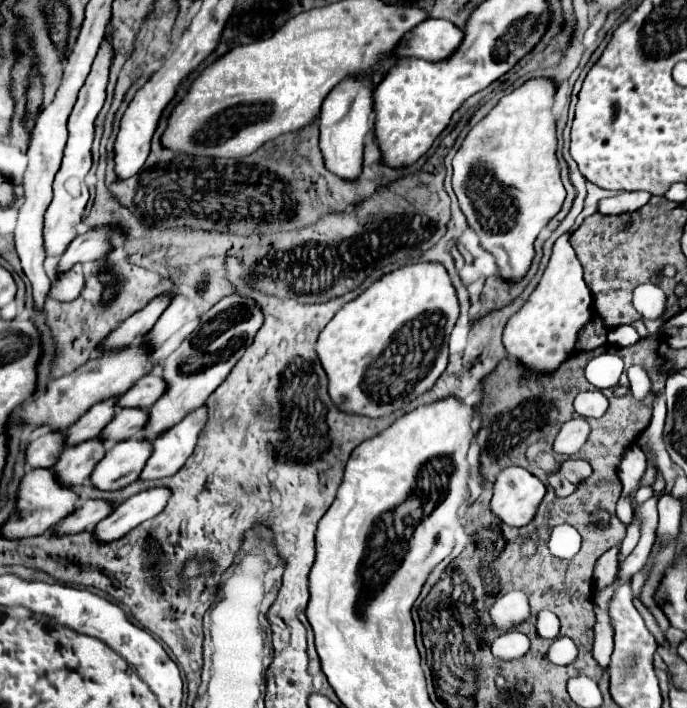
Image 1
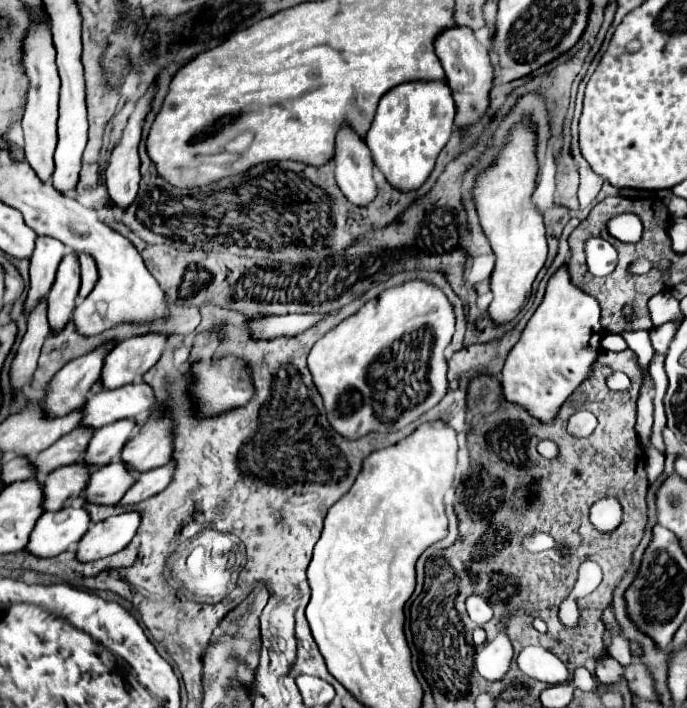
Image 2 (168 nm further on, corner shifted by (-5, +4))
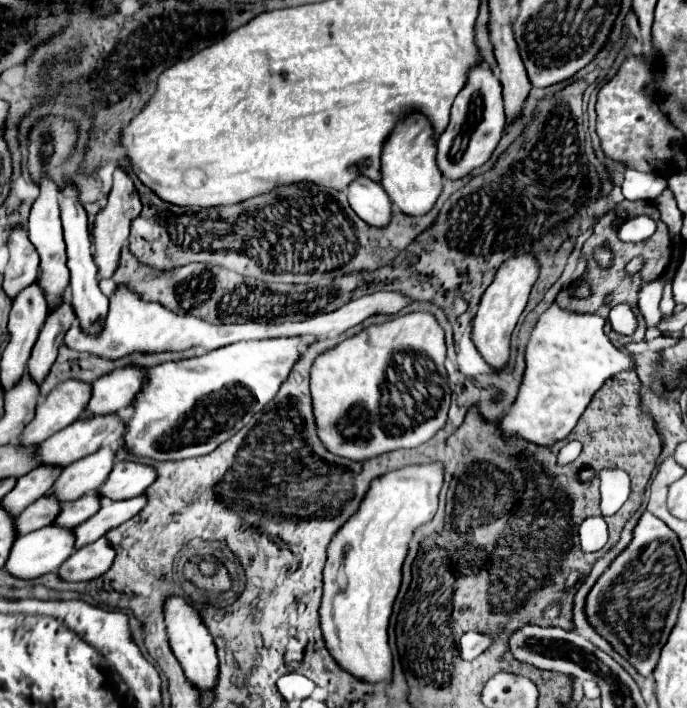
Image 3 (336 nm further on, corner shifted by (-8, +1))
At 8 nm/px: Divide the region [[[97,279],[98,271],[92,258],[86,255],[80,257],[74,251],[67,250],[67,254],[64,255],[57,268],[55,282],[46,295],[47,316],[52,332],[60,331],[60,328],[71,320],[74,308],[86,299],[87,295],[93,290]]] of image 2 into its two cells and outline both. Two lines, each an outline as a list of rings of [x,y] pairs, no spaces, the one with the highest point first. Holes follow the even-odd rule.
[[[70,250],[59,263],[55,282],[46,295],[47,316],[52,332],[60,331],[72,318],[80,288],[80,264],[80,255]]]
[[[81,255],[80,264],[80,288],[76,296],[76,306],[86,299],[87,295],[93,290],[96,280],[98,279],[98,271],[92,258]]]

